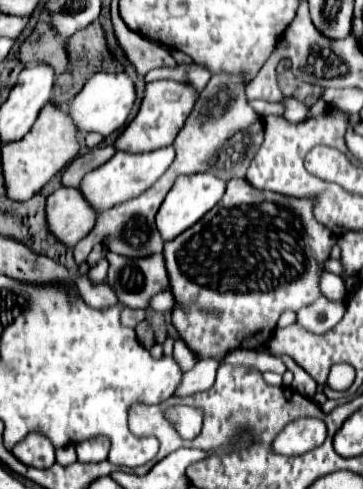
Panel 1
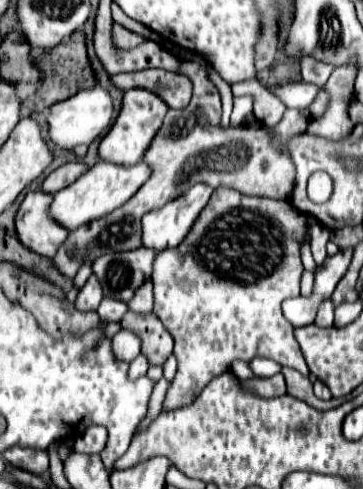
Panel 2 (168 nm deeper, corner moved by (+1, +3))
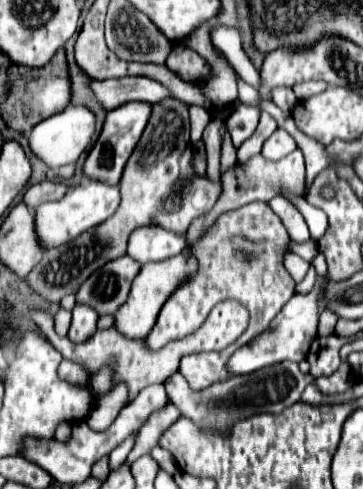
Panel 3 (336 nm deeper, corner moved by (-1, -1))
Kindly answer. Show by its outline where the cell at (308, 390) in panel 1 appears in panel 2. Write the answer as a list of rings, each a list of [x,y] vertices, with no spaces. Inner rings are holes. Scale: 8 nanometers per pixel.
[[[217,187],[209,199],[209,203],[205,205],[205,209],[201,211],[201,215],[197,217],[197,221],[193,223],[191,231],[187,233],[187,237],[181,241],[181,247],[173,247],[173,249],[165,249],[165,251],[159,251],[157,257],[155,257],[155,265],[153,265],[153,287],[155,287],[155,313],[157,317],[161,319],[161,323],[165,325],[165,329],[173,335],[175,339],[175,357],[177,357],[177,363],[179,363],[179,369],[177,369],[177,375],[175,379],[171,381],[171,387],[167,391],[167,397],[165,397],[165,403],[163,403],[163,409],[173,409],[173,407],[183,407],[183,403],[191,403],[201,391],[203,387],[215,377],[219,375],[221,371],[227,371],[231,367],[231,361],[233,359],[243,359],[243,361],[249,361],[249,359],[255,359],[255,357],[265,357],[265,359],[273,359],[277,361],[279,365],[287,365],[287,367],[293,367],[297,369],[303,377],[309,377],[309,369],[307,369],[307,363],[299,351],[299,345],[293,337],[293,331],[291,331],[291,325],[287,325],[287,319],[283,317],[281,313],[281,303],[283,299],[287,297],[299,297],[299,281],[301,281],[301,275],[303,275],[303,263],[301,263],[301,243],[307,239],[307,233],[309,233],[309,219],[299,213],[295,207],[291,207],[289,201],[281,201],[281,199],[271,199],[271,197],[255,197],[255,195],[245,195],[237,189],[231,189],[231,187]]]

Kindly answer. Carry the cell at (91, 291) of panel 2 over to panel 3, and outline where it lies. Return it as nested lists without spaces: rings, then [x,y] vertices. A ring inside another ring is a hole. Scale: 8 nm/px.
[[[75,305],[75,309],[73,309],[73,321],[71,321],[67,337],[73,343],[85,343],[97,331],[95,323],[97,323],[97,315],[95,315],[95,311],[91,307]]]

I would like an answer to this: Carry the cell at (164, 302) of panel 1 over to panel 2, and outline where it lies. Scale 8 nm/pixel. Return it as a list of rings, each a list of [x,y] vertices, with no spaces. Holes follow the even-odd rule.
[[[145,281],[145,287],[139,287],[137,295],[127,305],[135,313],[149,313],[149,311],[153,311],[153,285],[151,285],[151,281]]]

